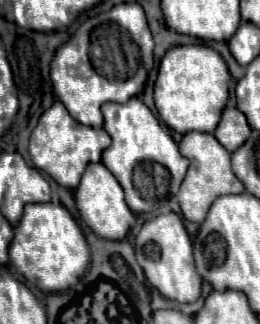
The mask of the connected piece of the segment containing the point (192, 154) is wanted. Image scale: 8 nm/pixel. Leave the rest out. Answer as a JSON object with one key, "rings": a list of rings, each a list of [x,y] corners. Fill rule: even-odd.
{"rings":[[[206,132],[184,134],[180,140],[180,152],[190,160],[188,172],[186,172],[180,192],[178,192],[178,202],[180,202],[182,214],[186,220],[200,224],[200,222],[204,222],[204,218],[216,198],[220,198],[224,194],[242,194],[244,192],[244,184],[234,176],[234,172],[230,168],[230,152],[224,150],[224,146],[220,146],[220,142],[216,142],[214,134],[206,134]]]}

